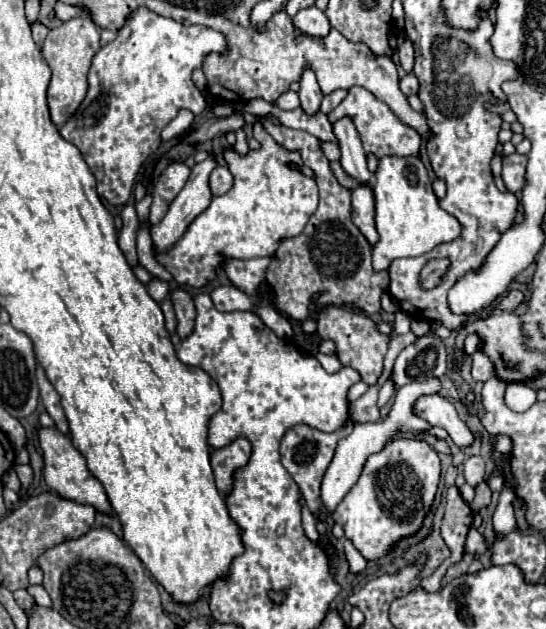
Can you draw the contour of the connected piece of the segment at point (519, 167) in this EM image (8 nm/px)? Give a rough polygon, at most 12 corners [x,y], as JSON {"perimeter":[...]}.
{"perimeter":[[503,156],[503,184],[517,194],[525,184],[527,156]]}

